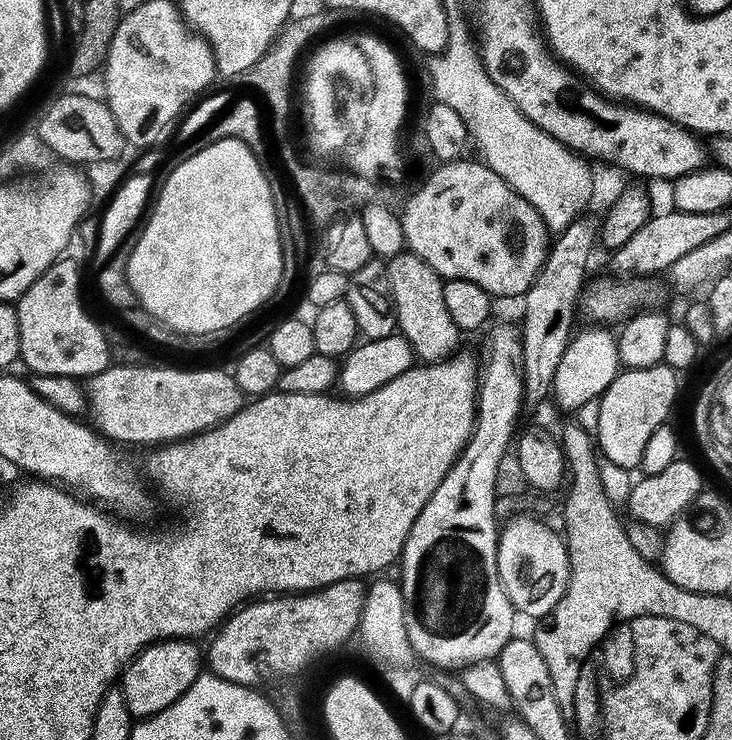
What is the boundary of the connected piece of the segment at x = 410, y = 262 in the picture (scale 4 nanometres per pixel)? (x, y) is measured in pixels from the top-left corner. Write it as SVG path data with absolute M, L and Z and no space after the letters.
M407 250L389 259L388 277L395 302L396 321L399 333L410 342L413 353L424 362L447 359L459 347L460 331L447 313L443 301L443 277L417 255Z

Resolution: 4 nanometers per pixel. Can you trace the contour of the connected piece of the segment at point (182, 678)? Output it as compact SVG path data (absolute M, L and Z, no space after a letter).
M188 638L160 640L149 648L143 648L128 663L122 677L122 691L133 718L158 714L166 710L166 706L178 702L178 698L190 690L202 671L202 648L196 644L199 643Z

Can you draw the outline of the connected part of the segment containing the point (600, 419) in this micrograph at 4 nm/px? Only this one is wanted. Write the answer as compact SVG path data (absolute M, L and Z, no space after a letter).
M661 362L649 368L630 368L617 372L614 382L600 395L596 412L596 430L594 440L602 453L603 459L614 462L614 466L629 470L639 469L642 462L642 450L646 450L646 442L654 430L665 427L668 415L676 404L676 376L677 369L669 368Z

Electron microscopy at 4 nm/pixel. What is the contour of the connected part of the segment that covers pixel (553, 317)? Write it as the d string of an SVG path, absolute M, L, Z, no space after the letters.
M586 216L576 219L555 237L549 247L547 262L522 297L524 328L522 324L520 359L524 369L524 399L529 409L538 407L547 396L549 399L553 395L554 374L574 335L572 319L576 312L578 316L578 301L587 281L586 270L590 254L597 242L597 223L595 226Z

